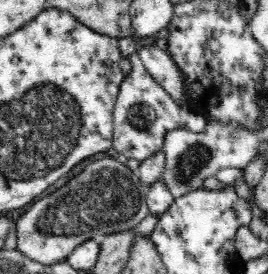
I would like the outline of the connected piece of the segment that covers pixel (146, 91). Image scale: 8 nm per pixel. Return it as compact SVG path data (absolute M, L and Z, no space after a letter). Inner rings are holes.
M138 49L129 56L131 70L120 83L119 95L112 112L113 146L116 152L132 160L142 162L160 152L167 132L186 128L192 132L202 132L206 126L206 117L189 107L182 107L166 92L162 85L156 83L152 75L144 68Z

